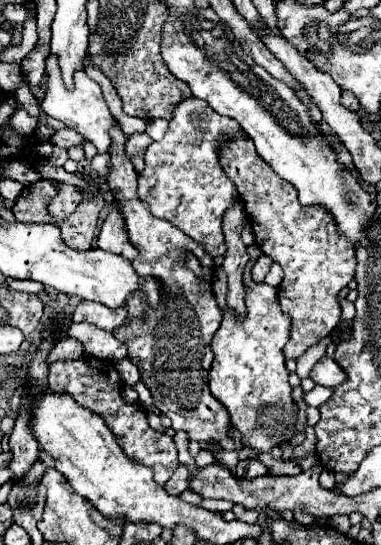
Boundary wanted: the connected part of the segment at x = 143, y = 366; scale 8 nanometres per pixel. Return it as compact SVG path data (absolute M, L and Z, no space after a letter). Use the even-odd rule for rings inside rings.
M119 126L115 132L111 132L111 136L111 174L107 184L111 186L117 204L121 204L129 240L139 250L131 264L139 276L159 276L163 284L167 282L167 296L163 296L163 304L159 304L155 312L147 312L147 316L143 316L143 304L139 304L139 300L129 300L127 320L117 330L113 330L113 334L129 346L129 358L137 364L141 380L151 390L155 406L161 410L161 414L171 418L171 428L185 430L189 438L197 442L221 444L223 452L219 452L219 460L225 468L235 472L239 462L237 452L243 444L233 440L233 434L227 428L227 410L209 392L209 368L213 362L211 338L223 318L211 292L213 258L207 256L199 244L183 236L177 228L151 216L147 204L143 204L137 196L137 174L131 160L127 160L123 152L127 136ZM179 248L187 248L199 258L203 272L207 272L207 280L199 280L193 272L183 268L183 256L179 256Z

